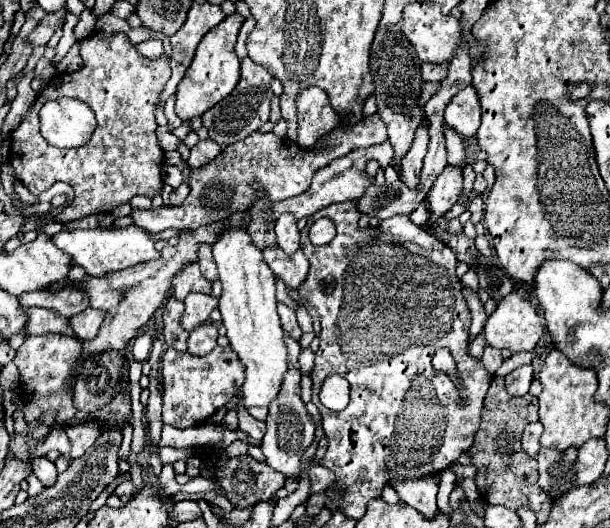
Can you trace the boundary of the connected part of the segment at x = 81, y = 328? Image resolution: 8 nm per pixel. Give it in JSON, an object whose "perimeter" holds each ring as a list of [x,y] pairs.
{"perimeter":[[[85,308],[83,312],[75,314],[69,318],[69,324],[75,332],[77,338],[81,340],[91,340],[91,336],[97,336],[103,320],[105,320],[105,314],[103,310],[95,310],[95,308]]]}

